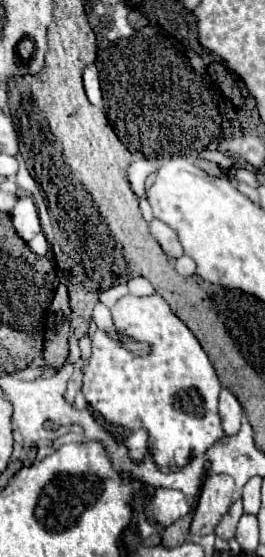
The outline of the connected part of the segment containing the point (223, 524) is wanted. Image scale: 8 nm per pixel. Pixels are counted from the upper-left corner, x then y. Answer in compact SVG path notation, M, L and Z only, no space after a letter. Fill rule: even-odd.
M238 500L238 502L234 502L234 504L230 506L228 514L226 514L226 516L220 520L220 524L216 526L216 536L222 538L222 540L232 540L232 538L234 538L234 532L236 532L236 524L238 524L238 520L240 520L242 514L244 514L244 512L242 512L242 502Z

